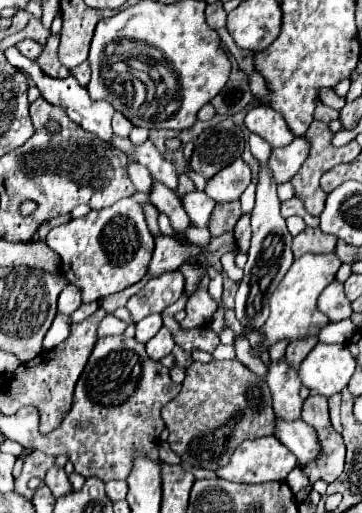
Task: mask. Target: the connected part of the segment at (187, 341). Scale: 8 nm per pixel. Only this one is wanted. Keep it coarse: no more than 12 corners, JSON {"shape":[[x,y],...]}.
{"shape":[[171,314],[163,322],[185,350],[213,352],[219,336],[211,328],[181,330]]}

